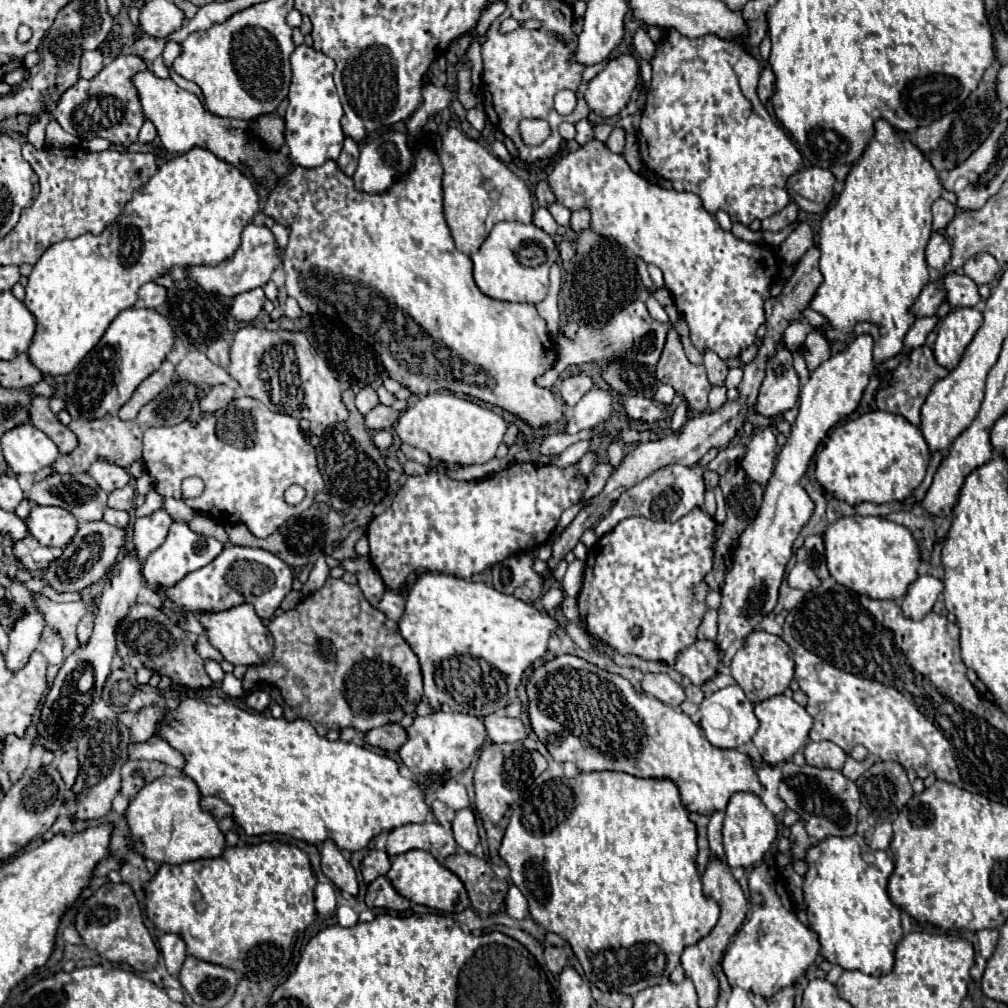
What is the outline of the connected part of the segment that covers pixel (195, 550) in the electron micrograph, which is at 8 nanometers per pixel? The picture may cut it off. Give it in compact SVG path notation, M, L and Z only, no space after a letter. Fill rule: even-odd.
M173 523L169 529L169 535L165 539L165 543L155 549L143 563L141 575L145 579L145 585L149 589L157 589L157 587L173 587L177 581L181 581L187 573L197 571L201 567L205 567L207 563L211 563L219 553L223 551L223 543L219 543L217 539L211 537L203 537L193 533L185 523Z

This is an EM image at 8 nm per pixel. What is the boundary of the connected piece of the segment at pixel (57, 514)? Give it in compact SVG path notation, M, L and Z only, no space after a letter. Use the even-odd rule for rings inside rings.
M35 505L25 523L29 535L47 547L65 547L77 531L75 517L61 507Z

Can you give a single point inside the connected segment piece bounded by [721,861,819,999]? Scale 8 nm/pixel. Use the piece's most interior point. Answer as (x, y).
(773, 948)

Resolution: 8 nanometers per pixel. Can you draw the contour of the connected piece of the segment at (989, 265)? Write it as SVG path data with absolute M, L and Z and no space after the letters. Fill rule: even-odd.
M977 253L977 255L969 257L967 263L963 265L963 273L967 277L971 277L977 285L991 283L999 269L1001 267L999 267L997 259L993 255L989 255L989 253Z

